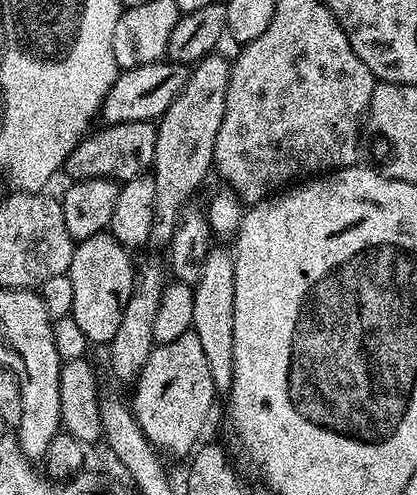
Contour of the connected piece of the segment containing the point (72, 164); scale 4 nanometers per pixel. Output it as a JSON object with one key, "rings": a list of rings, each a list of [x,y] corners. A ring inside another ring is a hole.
{"rings":[[[127,121],[126,123],[111,123],[102,126],[102,131],[94,130],[86,134],[84,139],[80,139],[75,145],[75,149],[65,159],[63,168],[64,174],[69,174],[70,180],[79,179],[112,179],[114,181],[124,181],[135,179],[138,175],[148,172],[153,166],[155,157],[155,137],[157,136],[156,126],[150,121]]]}

